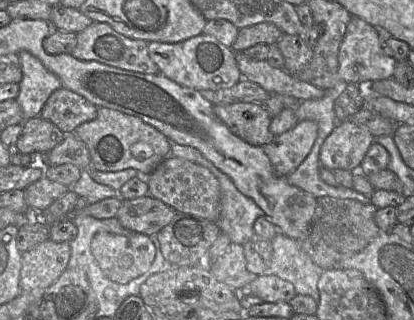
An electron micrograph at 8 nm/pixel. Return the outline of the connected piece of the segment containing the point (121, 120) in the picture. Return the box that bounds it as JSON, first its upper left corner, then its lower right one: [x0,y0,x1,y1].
[74,107,171,177]

